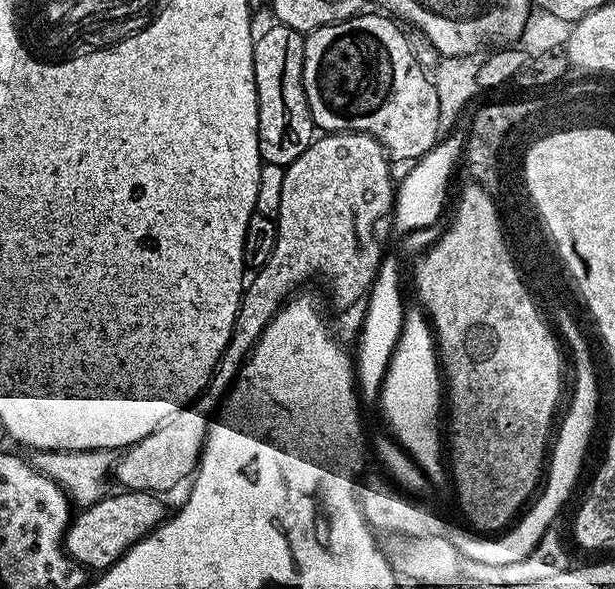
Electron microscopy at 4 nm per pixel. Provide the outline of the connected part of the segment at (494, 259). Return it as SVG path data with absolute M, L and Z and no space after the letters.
M469 183L462 191L453 222L418 259L413 281L417 284L416 300L428 314L443 370L450 433L447 449L453 452L451 477L454 482L457 480L461 505L478 530L504 530L518 516L517 508L530 500L529 492L538 488L537 476L542 476L547 461L547 446L555 425L553 412L561 397L561 353L552 331L545 326L546 318L543 313L541 318L537 310L534 294L519 272L498 204L482 185Z

